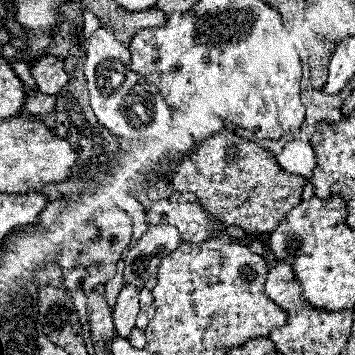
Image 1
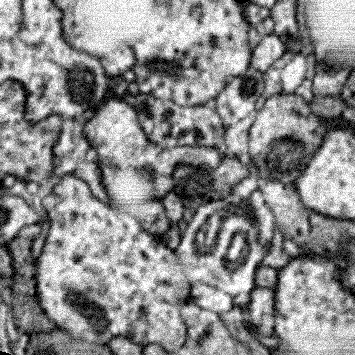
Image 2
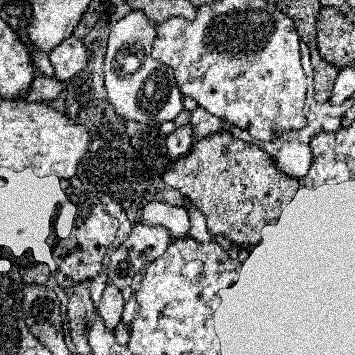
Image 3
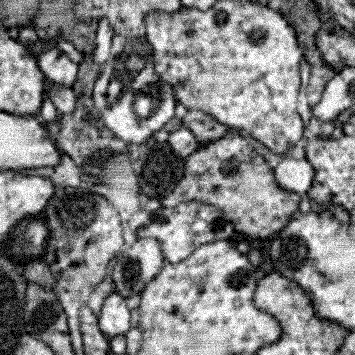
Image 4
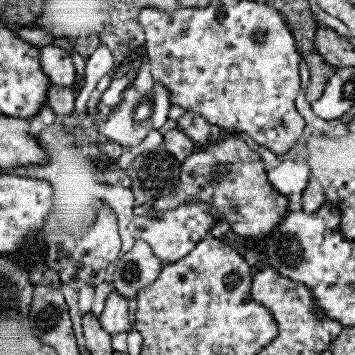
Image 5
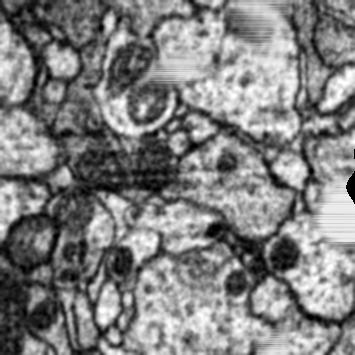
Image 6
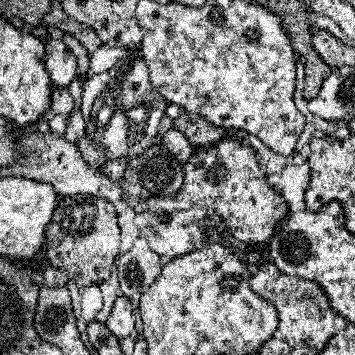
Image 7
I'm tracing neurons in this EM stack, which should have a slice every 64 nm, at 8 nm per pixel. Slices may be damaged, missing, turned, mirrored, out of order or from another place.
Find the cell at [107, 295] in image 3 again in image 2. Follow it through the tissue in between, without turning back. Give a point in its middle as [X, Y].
[269, 48]

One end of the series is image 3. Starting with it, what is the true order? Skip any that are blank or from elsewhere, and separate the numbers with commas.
3, 1, 6, 4, 5, 7, 2

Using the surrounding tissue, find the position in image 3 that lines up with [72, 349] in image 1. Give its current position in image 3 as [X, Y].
[54, 344]

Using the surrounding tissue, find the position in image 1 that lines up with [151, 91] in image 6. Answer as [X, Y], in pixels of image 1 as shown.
[137, 99]

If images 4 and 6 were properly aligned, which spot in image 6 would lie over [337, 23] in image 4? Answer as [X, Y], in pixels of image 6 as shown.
[332, 23]

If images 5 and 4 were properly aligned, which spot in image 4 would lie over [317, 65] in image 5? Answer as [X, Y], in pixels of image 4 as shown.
[317, 67]

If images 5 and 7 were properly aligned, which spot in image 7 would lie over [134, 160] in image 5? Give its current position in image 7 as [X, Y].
[132, 159]

